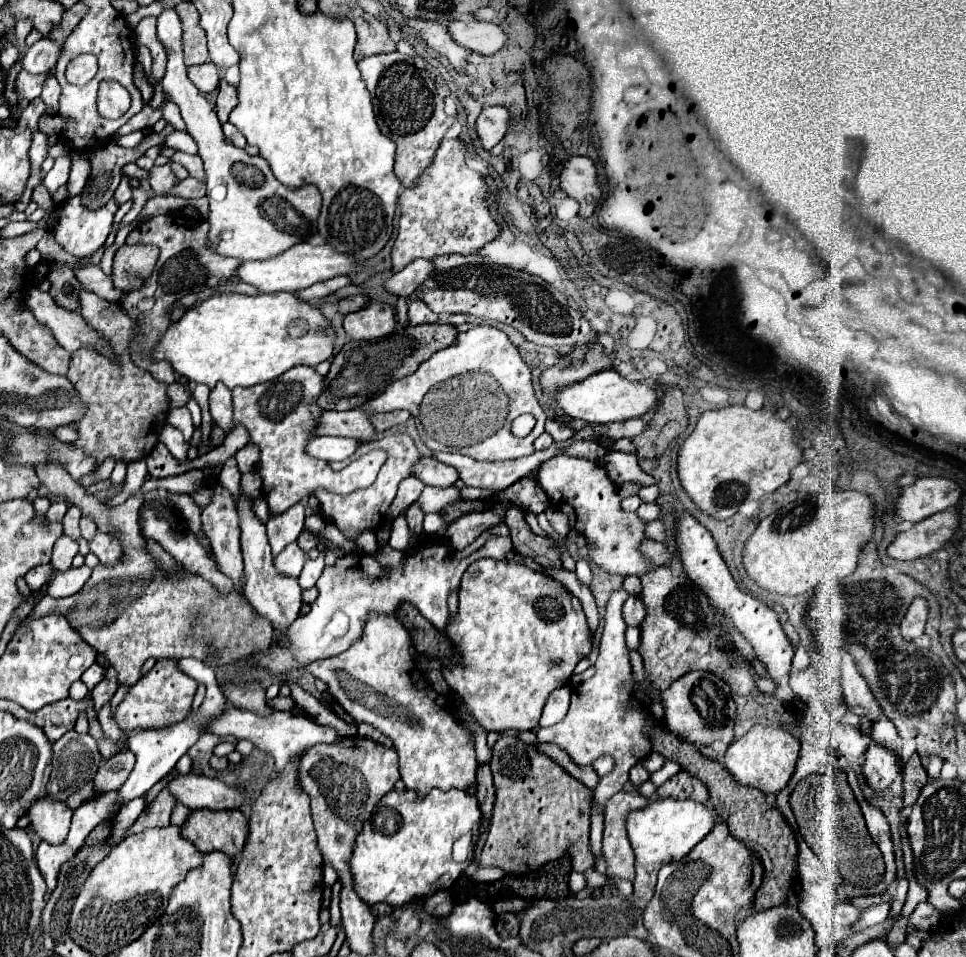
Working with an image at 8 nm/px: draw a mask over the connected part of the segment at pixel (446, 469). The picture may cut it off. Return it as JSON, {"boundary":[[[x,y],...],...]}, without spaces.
{"boundary":[[[424,458],[414,468],[414,476],[418,476],[424,484],[448,488],[448,486],[454,486],[456,484],[458,470],[452,468],[452,466],[448,466],[448,464],[442,464],[436,458]]]}

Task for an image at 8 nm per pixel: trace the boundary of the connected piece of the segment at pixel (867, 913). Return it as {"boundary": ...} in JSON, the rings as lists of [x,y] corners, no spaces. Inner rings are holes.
{"boundary":[[[882,902],[882,904],[878,904],[878,906],[870,906],[870,908],[866,908],[866,910],[862,912],[862,918],[860,918],[860,922],[858,922],[858,926],[856,926],[854,930],[858,932],[858,930],[862,930],[862,928],[866,928],[866,926],[884,922],[884,920],[888,918],[888,914],[890,914],[890,902]]]}

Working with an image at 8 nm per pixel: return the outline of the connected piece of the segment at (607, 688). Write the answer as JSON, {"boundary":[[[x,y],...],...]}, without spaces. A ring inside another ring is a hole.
{"boundary":[[[616,590],[610,594],[608,606],[606,606],[602,640],[600,640],[600,654],[594,664],[596,674],[572,690],[568,714],[558,724],[550,728],[540,728],[536,732],[538,742],[552,742],[560,746],[562,750],[568,752],[568,756],[578,766],[592,766],[594,760],[600,756],[614,758],[616,762],[614,770],[608,776],[600,778],[598,788],[593,791],[594,804],[598,810],[604,810],[604,802],[622,790],[622,786],[628,782],[630,768],[642,762],[652,752],[650,732],[654,730],[656,720],[648,708],[632,706],[634,694],[628,688],[630,678],[632,678],[632,666],[630,666],[628,648],[624,642],[626,622],[622,620],[622,612],[620,612],[628,596],[630,594],[626,590]]]}

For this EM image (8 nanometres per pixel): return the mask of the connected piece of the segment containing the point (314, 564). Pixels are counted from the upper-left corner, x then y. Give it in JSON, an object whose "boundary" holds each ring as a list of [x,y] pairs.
{"boundary":[[[325,549],[320,550],[320,555],[315,560],[306,560],[306,564],[304,564],[304,568],[302,568],[302,574],[300,574],[300,588],[302,590],[308,590],[308,588],[312,588],[314,584],[316,584],[316,580],[320,578],[320,574],[325,567]]]}

